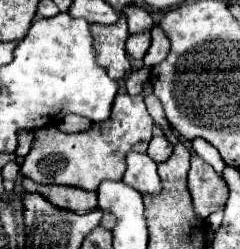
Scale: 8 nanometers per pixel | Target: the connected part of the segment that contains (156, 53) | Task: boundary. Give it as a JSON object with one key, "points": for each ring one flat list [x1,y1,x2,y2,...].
{"points":[[154,26,150,32,152,32,152,46,148,48,148,52,144,56,144,64,146,66,156,66,156,64,160,64,160,60,164,60,168,56,170,42,164,36,164,32,160,30,160,26]]}

